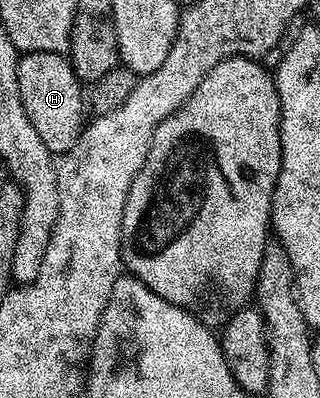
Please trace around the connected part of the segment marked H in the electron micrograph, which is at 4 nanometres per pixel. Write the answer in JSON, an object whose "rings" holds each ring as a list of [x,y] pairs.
{"rings":[[[25,52],[16,62],[16,81],[26,118],[38,130],[38,138],[53,154],[70,151],[86,127],[86,92],[80,89],[82,81],[76,77],[71,59],[58,52]]]}

